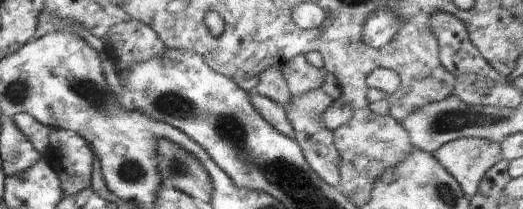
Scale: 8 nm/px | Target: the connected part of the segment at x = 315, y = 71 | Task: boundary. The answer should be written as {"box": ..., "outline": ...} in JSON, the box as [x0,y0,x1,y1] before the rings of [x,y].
{"box":[280,54,342,100],"outline":[[[298,54],[293,57],[286,65],[282,65],[280,70],[292,96],[299,96],[311,89],[320,87],[333,100],[340,98],[342,95],[336,76],[324,68],[312,66],[306,60],[305,54]]]}

